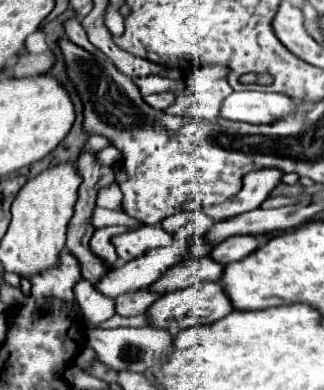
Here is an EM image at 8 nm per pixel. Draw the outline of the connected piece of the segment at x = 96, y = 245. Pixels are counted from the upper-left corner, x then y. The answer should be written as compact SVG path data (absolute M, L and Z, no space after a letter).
M113 226L113 227L104 227L101 230L95 230L93 232L93 238L91 238L91 250L103 258L109 266L117 264L119 262L119 256L115 252L115 246L111 242L113 236L119 236L123 232L129 232L129 230L135 230L135 228L129 228L129 226Z

